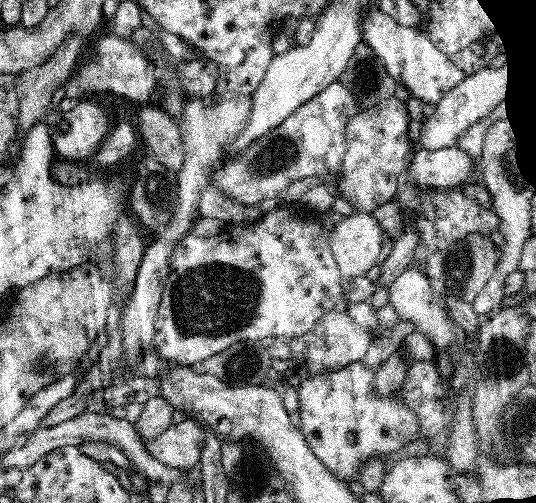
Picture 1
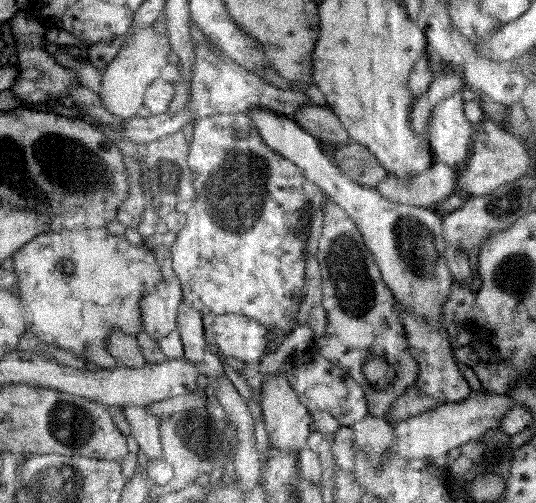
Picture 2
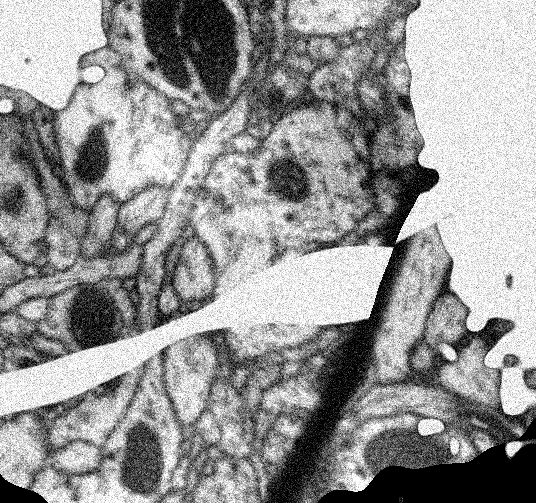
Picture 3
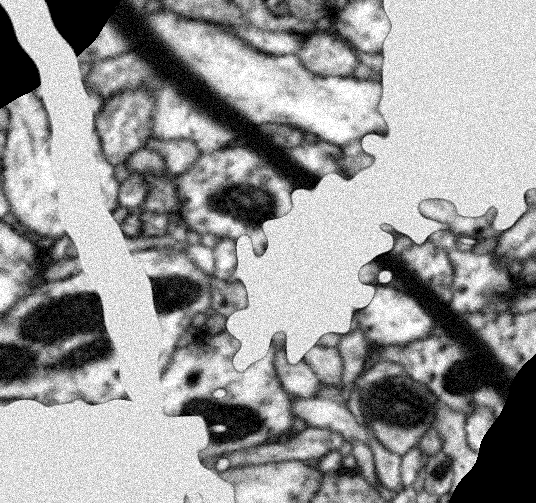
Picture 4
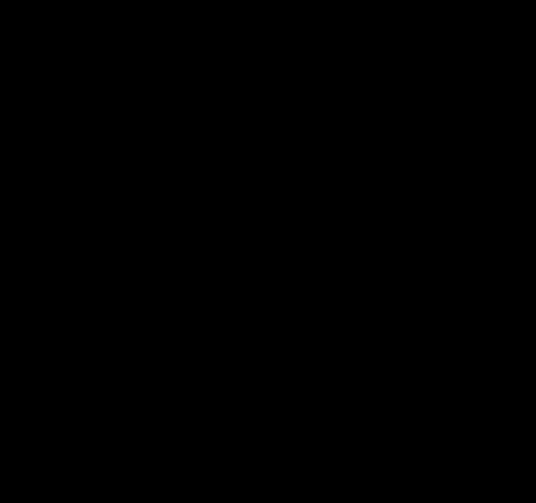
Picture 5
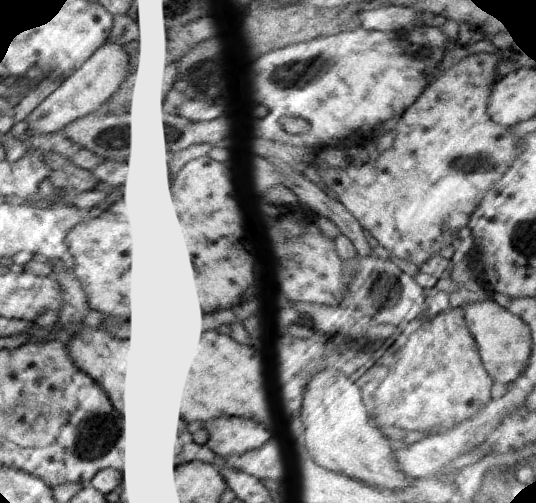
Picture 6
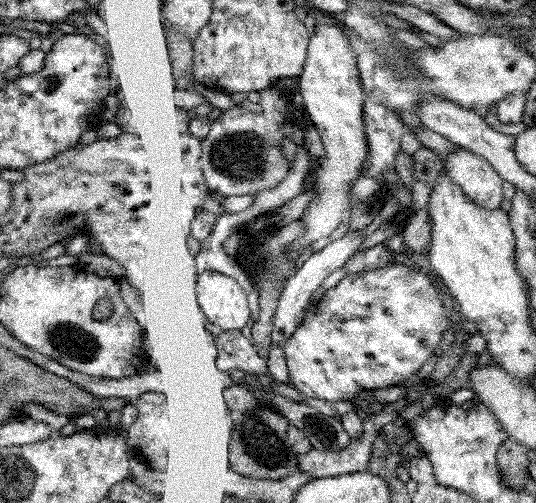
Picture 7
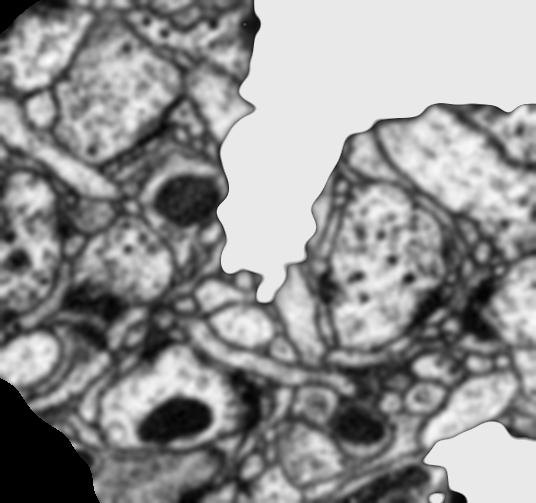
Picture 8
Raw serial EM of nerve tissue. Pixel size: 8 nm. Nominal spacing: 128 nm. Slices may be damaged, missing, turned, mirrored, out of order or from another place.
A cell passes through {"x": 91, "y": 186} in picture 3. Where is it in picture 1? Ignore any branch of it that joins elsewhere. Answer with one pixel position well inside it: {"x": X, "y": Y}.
{"x": 346, "y": 421}

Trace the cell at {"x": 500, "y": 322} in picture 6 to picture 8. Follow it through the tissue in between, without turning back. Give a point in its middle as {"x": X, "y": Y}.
{"x": 40, "y": 108}

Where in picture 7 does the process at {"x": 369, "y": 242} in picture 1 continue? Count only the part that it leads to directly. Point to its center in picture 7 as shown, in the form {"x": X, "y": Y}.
{"x": 221, "y": 301}

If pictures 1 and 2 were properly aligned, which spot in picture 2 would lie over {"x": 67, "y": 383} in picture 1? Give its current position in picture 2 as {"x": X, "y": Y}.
{"x": 211, "y": 18}

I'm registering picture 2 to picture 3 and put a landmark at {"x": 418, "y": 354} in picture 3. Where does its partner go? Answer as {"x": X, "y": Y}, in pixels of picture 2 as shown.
{"x": 449, "y": 182}

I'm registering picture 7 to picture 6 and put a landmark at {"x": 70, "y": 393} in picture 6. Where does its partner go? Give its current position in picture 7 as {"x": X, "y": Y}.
{"x": 535, "y": 282}

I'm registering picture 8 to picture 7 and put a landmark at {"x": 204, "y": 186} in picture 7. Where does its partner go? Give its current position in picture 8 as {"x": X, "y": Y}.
{"x": 167, "y": 244}

